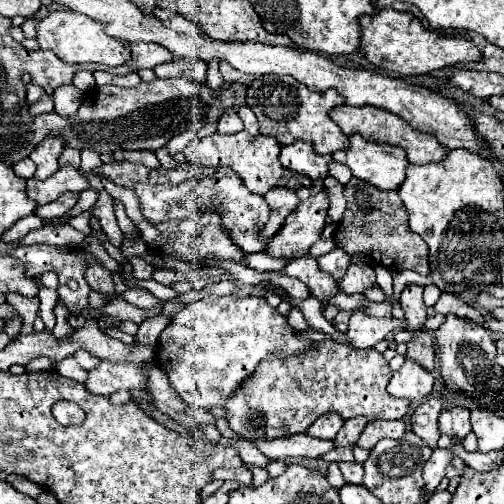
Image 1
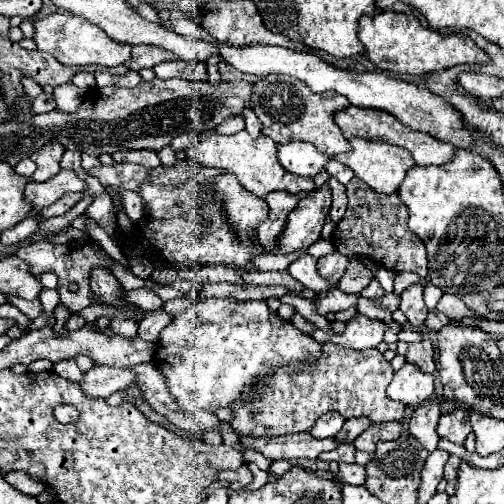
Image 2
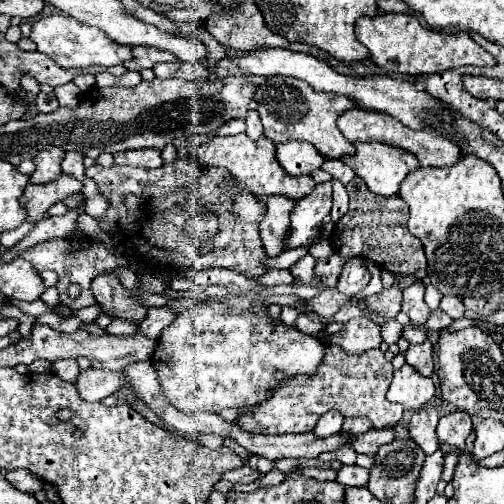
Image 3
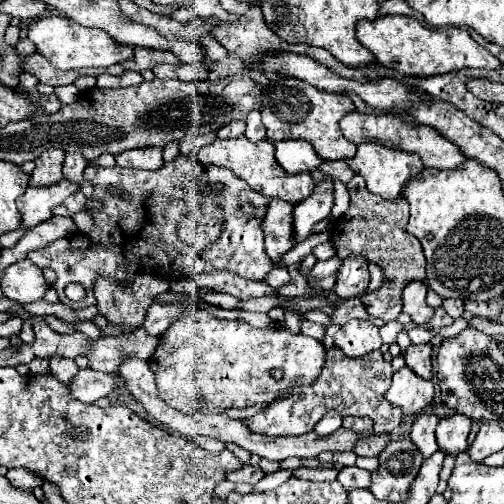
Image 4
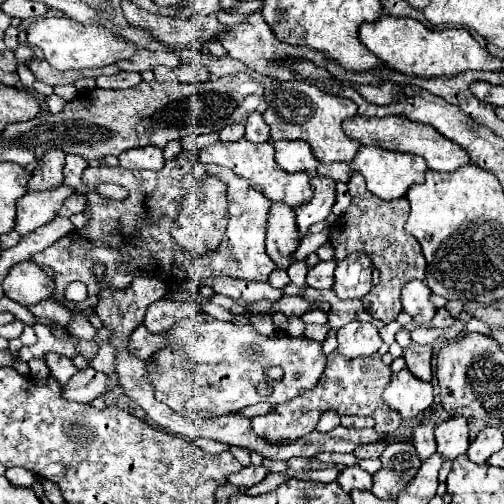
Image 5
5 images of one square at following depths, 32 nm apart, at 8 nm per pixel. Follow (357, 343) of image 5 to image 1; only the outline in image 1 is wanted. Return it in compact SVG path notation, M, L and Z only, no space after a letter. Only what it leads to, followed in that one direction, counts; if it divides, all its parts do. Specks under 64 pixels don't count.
M356 310L352 312L346 336L350 338L354 348L372 348L376 342L384 340L388 334L400 332L404 328L406 324L400 318L394 318L394 316L378 318L378 316L366 314L364 310Z

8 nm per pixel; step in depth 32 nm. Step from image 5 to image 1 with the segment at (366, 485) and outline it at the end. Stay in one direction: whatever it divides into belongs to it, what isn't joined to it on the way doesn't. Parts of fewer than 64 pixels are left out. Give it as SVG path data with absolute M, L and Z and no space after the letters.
M338 462L338 468L348 484L362 484L362 464L358 462Z

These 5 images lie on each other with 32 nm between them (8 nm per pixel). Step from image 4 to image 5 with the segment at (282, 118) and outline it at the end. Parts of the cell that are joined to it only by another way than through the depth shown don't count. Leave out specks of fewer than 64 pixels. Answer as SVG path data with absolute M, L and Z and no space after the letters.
M276 80L272 84L272 92L264 94L268 104L266 112L262 114L264 122L270 126L270 140L306 140L312 146L314 156L320 162L350 162L358 152L358 144L348 140L342 132L342 120L356 114L356 104L350 98L328 94L308 82L302 80Z

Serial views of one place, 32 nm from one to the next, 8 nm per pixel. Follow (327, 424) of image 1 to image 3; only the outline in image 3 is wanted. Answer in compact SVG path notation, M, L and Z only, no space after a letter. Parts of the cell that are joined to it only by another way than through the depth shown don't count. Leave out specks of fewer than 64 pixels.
M332 410L332 412L326 412L324 416L320 416L320 420L316 422L316 426L314 426L312 432L314 432L316 438L328 438L328 436L340 432L342 422L344 422L342 414L336 412L336 410Z

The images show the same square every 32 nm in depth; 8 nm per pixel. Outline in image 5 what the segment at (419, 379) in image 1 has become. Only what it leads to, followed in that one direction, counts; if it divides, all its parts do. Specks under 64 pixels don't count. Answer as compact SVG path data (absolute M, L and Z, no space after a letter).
M402 368L392 374L390 386L384 390L384 402L392 410L398 410L402 418L414 418L432 404L432 390L430 382L424 382L412 376L408 368Z

